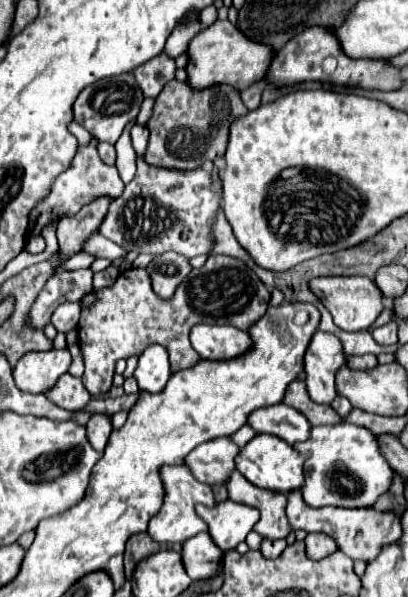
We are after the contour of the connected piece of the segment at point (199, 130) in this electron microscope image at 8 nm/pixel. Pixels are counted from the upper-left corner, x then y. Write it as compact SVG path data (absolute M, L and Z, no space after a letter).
M172 79L172 83L164 85L164 91L160 91L160 95L154 101L154 109L152 109L152 115L146 125L146 129L150 131L150 141L148 141L148 151L146 151L144 159L156 167L170 167L170 169L182 169L182 171L204 167L204 165L212 163L216 157L224 155L230 123L238 115L246 115L246 113L248 113L248 109L242 103L240 93L234 87L216 85L216 87L206 87L204 91L196 91L190 87L188 81Z

